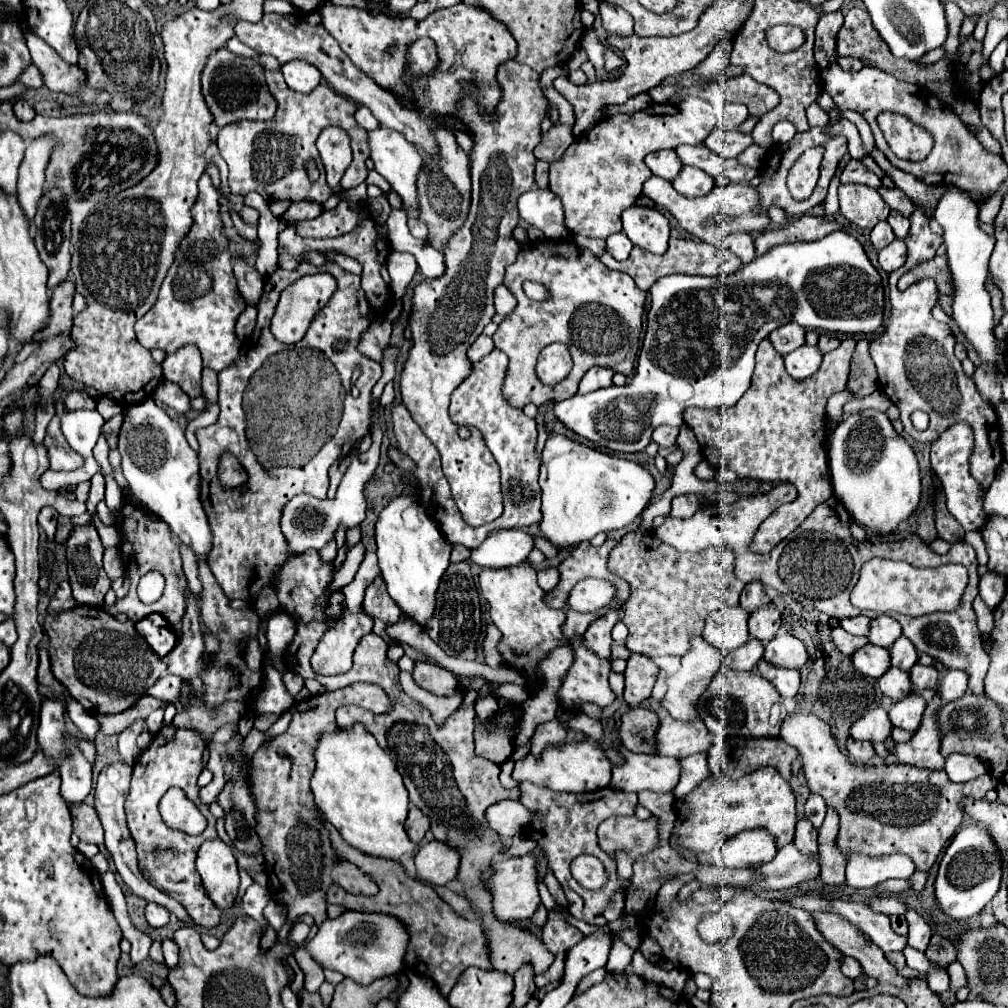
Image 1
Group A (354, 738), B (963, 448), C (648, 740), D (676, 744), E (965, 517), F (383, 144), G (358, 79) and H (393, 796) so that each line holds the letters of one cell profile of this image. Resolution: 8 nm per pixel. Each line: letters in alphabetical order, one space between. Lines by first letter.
A H
B E
C
D
F
G

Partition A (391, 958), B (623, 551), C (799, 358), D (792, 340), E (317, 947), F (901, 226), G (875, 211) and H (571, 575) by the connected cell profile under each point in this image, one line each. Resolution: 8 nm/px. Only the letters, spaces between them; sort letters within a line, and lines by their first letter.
A E
B
C
D
F
G
H

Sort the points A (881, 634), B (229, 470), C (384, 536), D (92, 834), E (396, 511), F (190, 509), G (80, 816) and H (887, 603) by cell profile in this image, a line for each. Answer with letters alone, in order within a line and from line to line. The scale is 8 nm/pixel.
A
B
C E
D G
F
H

